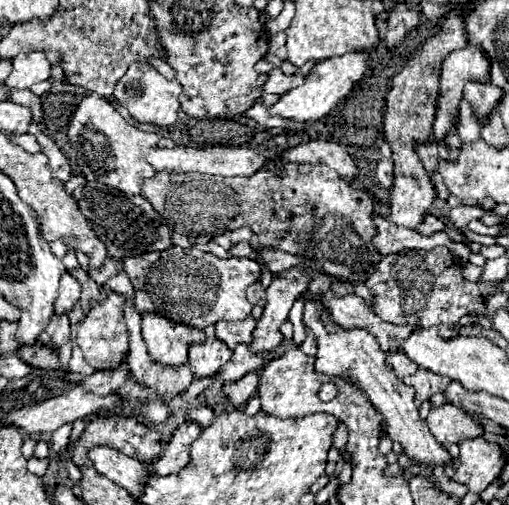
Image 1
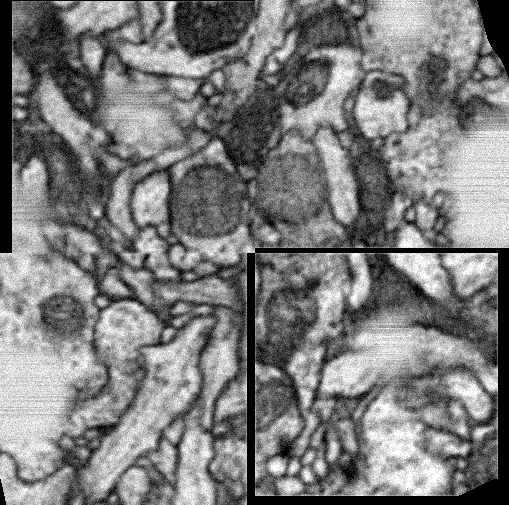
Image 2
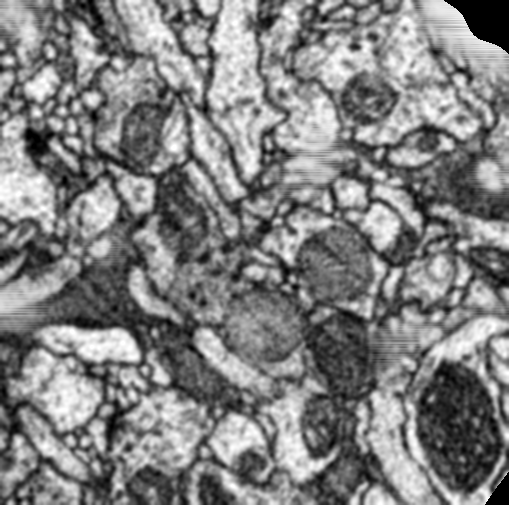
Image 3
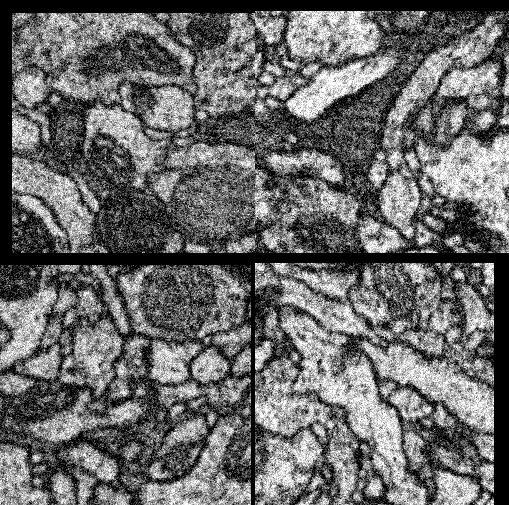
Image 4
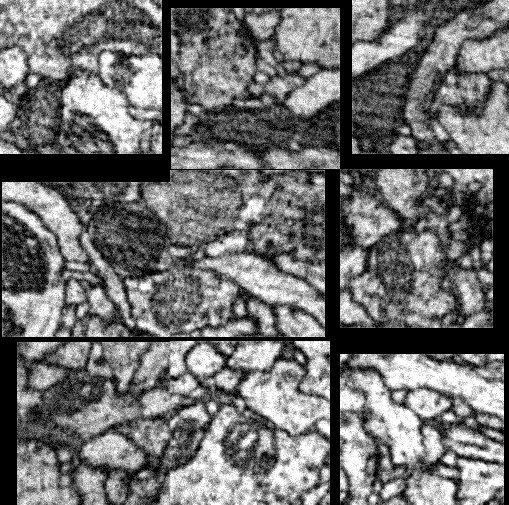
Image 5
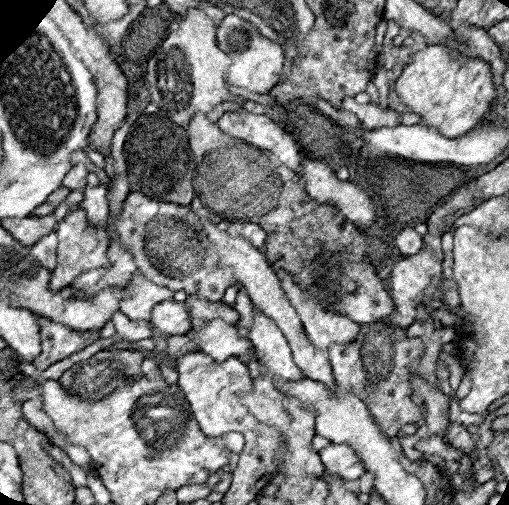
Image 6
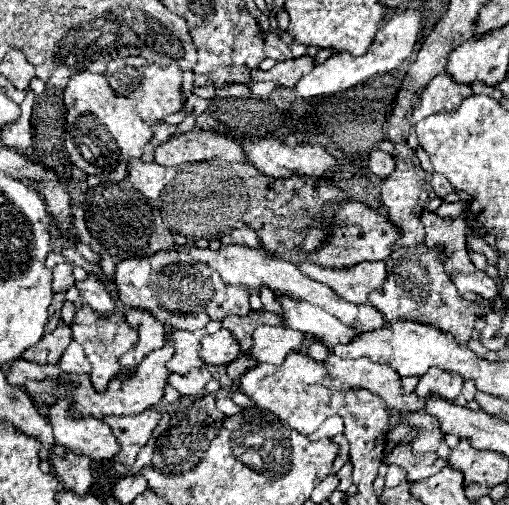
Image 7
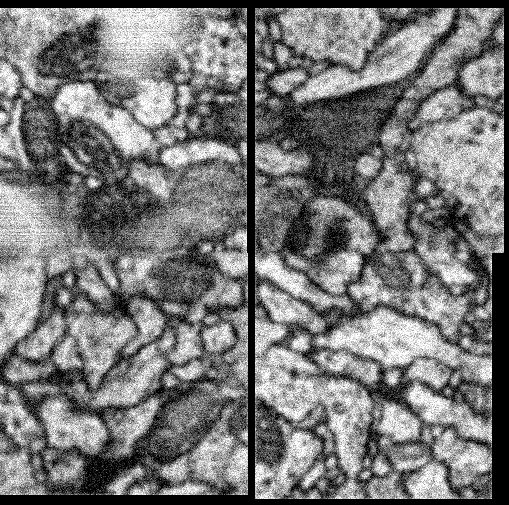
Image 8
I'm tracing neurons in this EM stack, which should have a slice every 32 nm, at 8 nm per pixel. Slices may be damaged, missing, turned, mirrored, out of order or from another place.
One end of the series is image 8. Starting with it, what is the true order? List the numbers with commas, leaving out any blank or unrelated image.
8, 7, 6, 5, 4, 3, 2, 1

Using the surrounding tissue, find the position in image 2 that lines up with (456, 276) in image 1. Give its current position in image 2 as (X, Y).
(271, 450)

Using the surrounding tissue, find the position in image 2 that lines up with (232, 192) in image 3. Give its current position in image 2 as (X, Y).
(230, 317)

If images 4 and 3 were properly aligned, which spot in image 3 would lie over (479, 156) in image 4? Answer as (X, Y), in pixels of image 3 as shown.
(2, 196)

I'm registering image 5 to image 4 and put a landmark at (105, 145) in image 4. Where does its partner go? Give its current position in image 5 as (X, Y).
(84, 128)

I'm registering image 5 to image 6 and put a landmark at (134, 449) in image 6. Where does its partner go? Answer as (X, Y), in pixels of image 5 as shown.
(245, 484)

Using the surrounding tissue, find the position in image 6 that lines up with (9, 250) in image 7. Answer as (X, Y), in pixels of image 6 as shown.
(45, 124)

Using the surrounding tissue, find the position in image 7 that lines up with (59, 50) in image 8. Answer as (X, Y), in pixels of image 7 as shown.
(73, 38)

